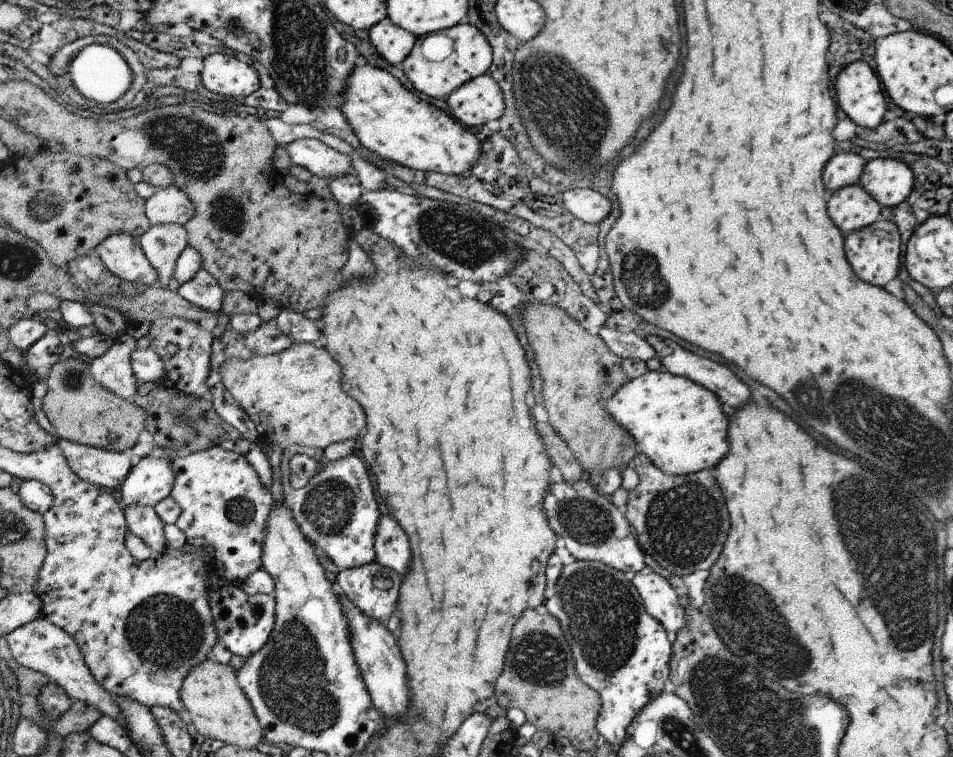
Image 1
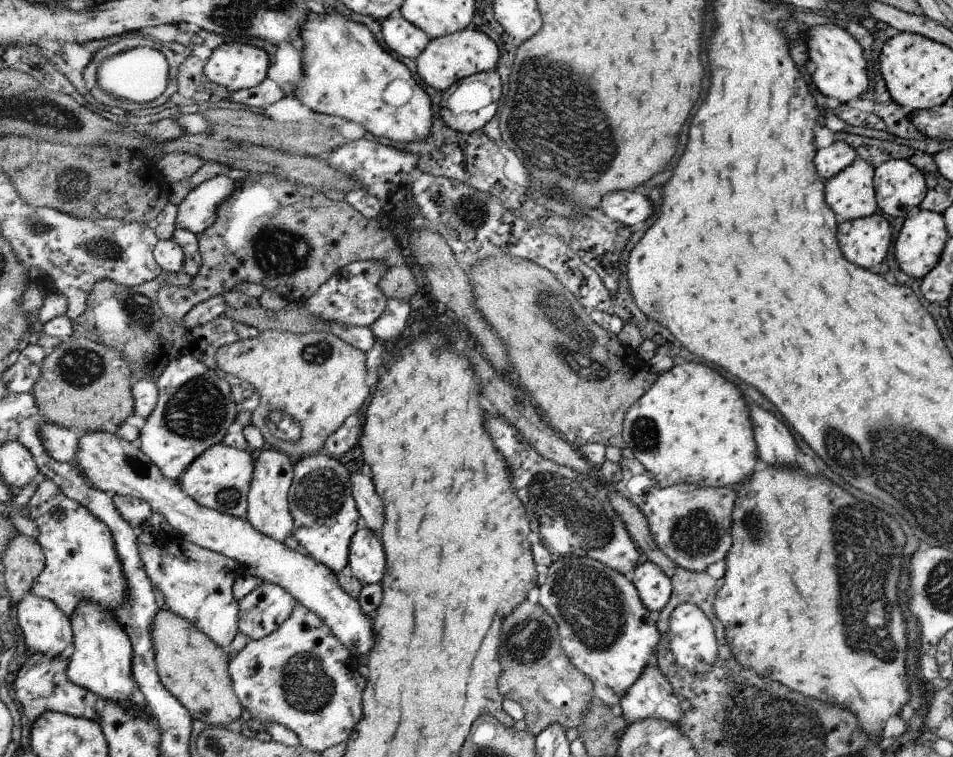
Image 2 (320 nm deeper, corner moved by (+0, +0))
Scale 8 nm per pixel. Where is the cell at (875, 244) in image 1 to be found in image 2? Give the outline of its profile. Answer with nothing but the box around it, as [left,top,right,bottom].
[840,212,894,268]

